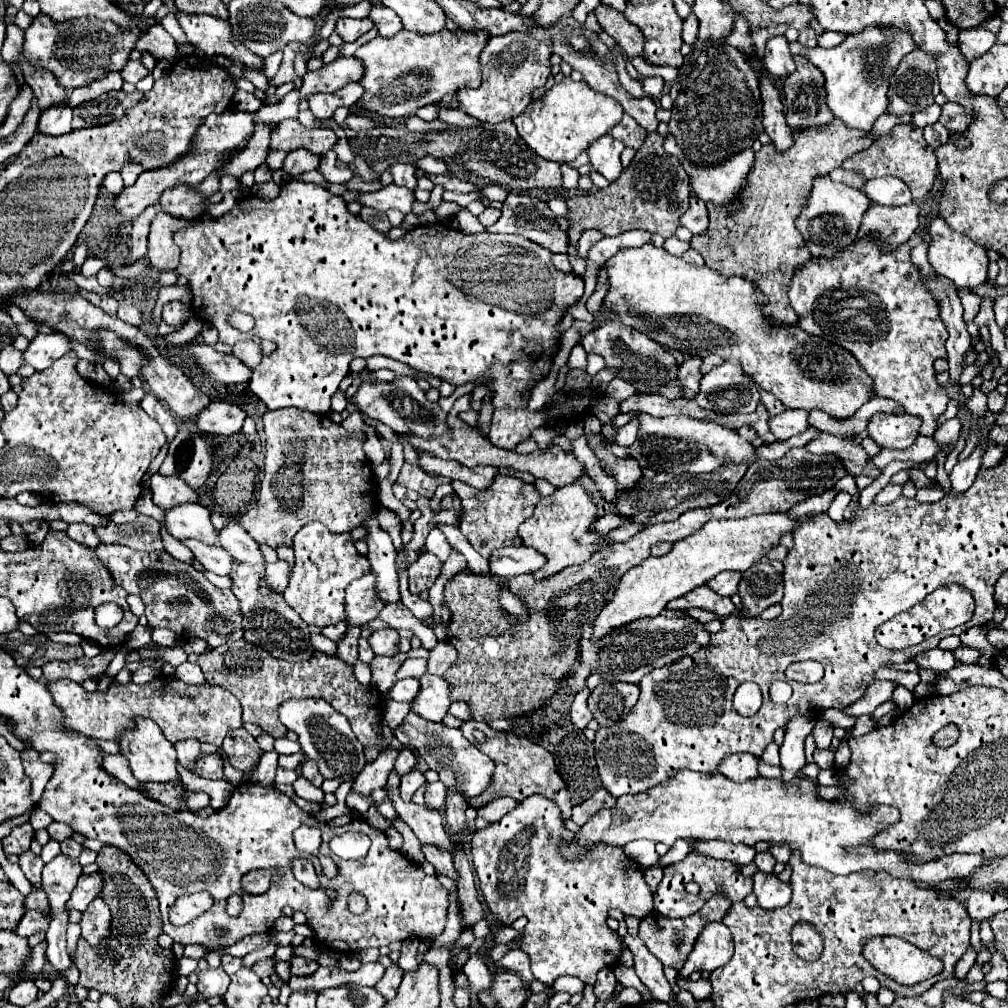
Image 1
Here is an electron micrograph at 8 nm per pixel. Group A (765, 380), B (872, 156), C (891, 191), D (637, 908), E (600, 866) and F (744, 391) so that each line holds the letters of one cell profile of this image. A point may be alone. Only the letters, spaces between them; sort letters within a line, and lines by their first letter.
A
B
C
D E
F

